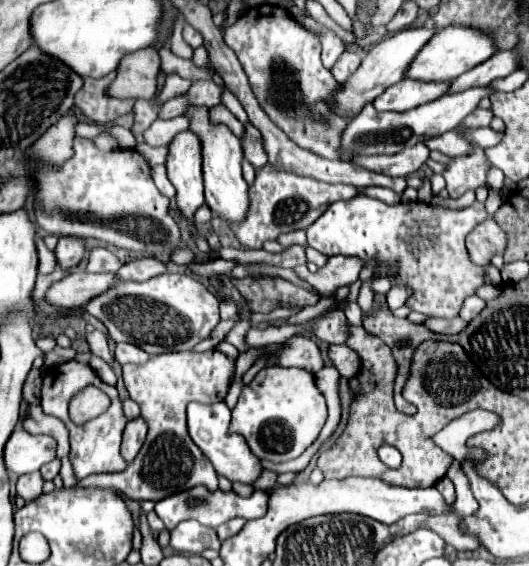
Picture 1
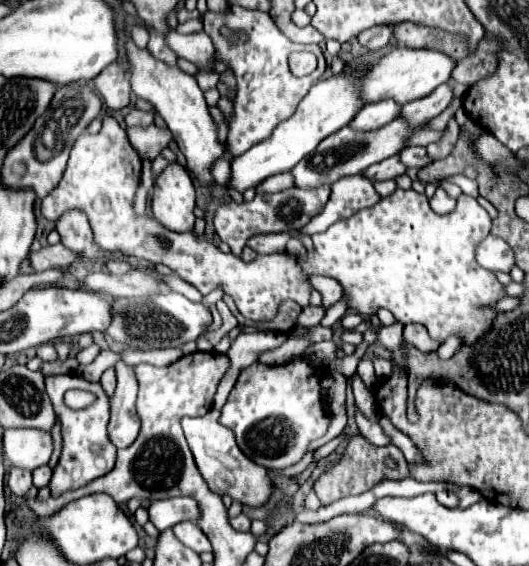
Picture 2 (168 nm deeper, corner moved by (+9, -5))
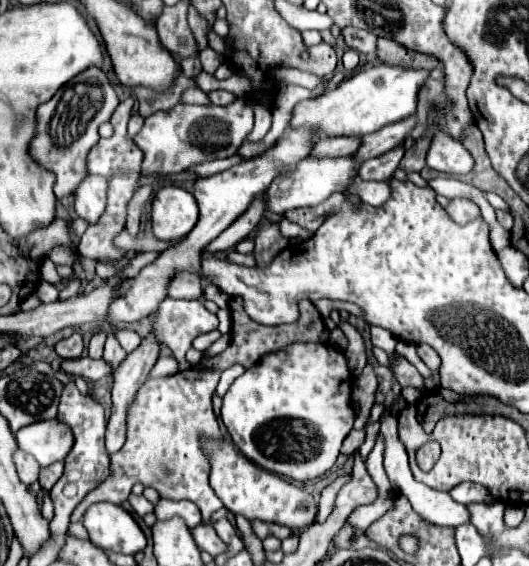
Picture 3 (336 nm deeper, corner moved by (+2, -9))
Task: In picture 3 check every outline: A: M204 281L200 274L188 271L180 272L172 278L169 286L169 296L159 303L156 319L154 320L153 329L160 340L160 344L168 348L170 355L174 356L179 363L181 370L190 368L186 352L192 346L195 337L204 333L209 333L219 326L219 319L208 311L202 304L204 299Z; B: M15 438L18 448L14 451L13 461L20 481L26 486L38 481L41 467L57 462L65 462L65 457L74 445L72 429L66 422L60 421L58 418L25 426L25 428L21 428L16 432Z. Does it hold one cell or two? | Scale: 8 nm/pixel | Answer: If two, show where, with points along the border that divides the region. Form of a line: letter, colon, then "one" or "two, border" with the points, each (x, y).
A: two, border (168, 296), (184, 298), (200, 300)
B: two, border (18, 447), (28, 452), (41, 466)

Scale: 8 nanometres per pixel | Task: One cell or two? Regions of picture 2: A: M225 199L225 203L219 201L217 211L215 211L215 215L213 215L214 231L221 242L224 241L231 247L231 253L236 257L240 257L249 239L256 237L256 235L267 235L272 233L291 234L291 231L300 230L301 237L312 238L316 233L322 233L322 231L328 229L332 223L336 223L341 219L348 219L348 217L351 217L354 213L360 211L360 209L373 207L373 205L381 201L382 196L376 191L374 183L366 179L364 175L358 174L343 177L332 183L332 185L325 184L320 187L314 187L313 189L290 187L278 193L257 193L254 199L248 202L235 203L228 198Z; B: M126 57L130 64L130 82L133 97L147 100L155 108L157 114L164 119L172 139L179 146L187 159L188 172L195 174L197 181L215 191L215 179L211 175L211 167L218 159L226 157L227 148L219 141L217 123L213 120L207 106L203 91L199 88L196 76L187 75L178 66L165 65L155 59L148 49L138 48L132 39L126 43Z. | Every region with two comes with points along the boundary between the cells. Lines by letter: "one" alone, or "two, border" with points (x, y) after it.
A: two, border (330, 185), (330, 194), (324, 207), (299, 229)
B: one

